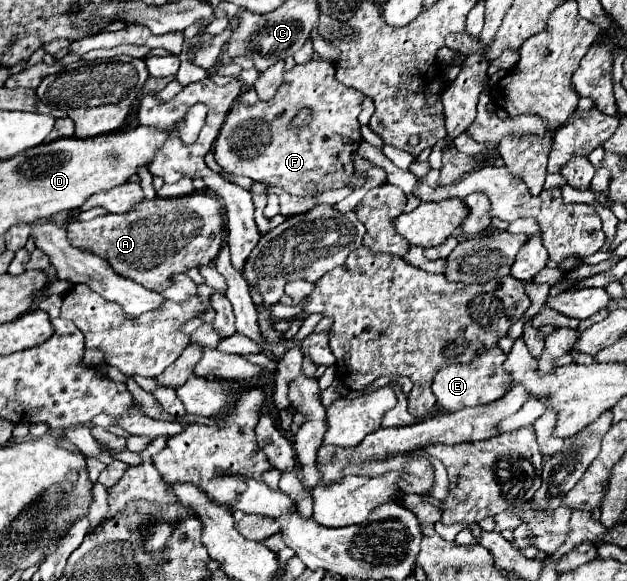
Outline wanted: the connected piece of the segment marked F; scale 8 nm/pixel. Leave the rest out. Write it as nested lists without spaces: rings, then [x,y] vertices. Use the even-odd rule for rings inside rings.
[[[308,61],[302,65],[294,65],[294,69],[284,73],[284,83],[278,93],[270,101],[260,101],[254,89],[246,89],[232,105],[226,115],[226,121],[220,129],[220,135],[214,143],[216,163],[230,175],[246,175],[254,181],[270,183],[272,187],[280,187],[290,195],[306,195],[306,187],[314,183],[314,189],[340,189],[354,175],[354,153],[358,151],[360,123],[358,113],[362,111],[362,93],[354,91],[334,79],[334,65],[328,61]],[[306,107],[312,113],[308,125],[292,127],[292,119],[298,111]]]

